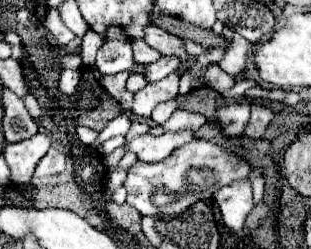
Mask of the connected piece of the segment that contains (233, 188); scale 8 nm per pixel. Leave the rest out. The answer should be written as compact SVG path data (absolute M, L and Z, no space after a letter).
M249 179L233 181L231 185L221 187L213 197L221 209L223 223L233 231L241 231L247 213L253 209Z

